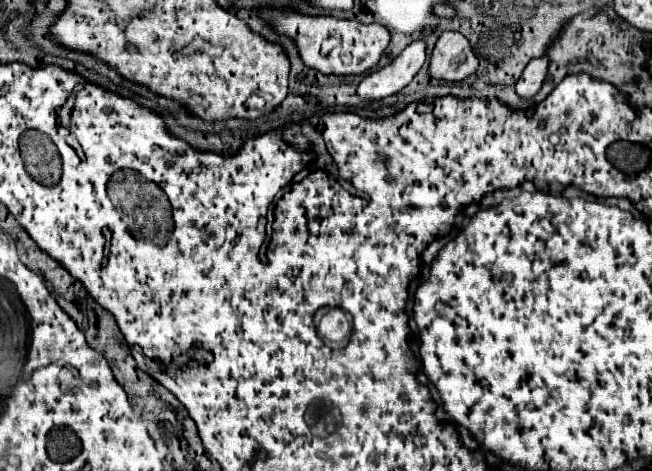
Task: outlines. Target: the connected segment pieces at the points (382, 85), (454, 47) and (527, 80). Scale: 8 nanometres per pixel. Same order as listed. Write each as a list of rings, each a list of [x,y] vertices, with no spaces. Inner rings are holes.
[[[414,41],[390,65],[370,73],[358,85],[358,95],[368,101],[394,95],[412,81],[412,77],[420,71],[424,63],[426,63],[426,43]]]
[[[446,31],[438,37],[430,61],[432,77],[446,81],[462,81],[476,69],[478,69],[478,57],[474,55],[464,35]]]
[[[538,57],[538,59],[532,59],[528,65],[526,65],[526,71],[522,73],[522,77],[518,79],[518,85],[516,85],[516,93],[522,97],[522,99],[530,99],[534,97],[544,79],[546,79],[546,73],[548,73],[548,57]]]

